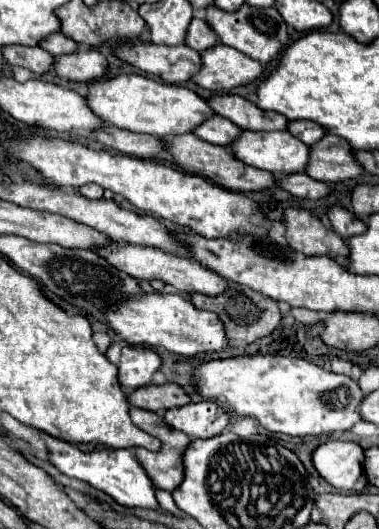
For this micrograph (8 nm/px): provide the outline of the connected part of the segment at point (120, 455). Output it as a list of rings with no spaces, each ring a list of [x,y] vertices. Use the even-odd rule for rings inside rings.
[[[39,432],[39,436],[43,438],[43,442],[47,446],[49,462],[59,472],[89,482],[91,486],[95,486],[97,490],[103,490],[105,494],[109,494],[113,500],[117,500],[119,504],[123,504],[127,508],[155,508],[155,510],[161,510],[157,500],[155,500],[155,488],[153,488],[151,480],[147,478],[145,470],[141,468],[141,464],[137,462],[137,458],[133,456],[131,450],[127,450],[127,448],[115,450],[115,448],[105,448],[103,446],[103,448],[97,448],[97,450],[91,450],[91,452],[83,452],[77,446],[73,446],[65,440],[53,438],[45,432]]]

